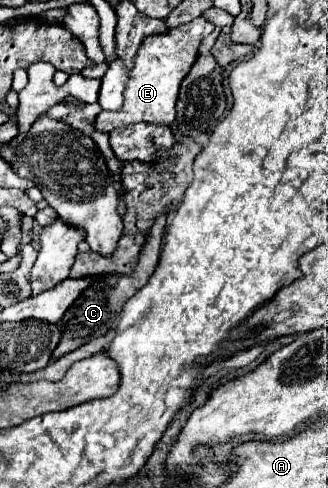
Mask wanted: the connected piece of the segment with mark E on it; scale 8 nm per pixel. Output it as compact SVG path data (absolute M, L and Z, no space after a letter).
M199 16L189 24L171 28L165 34L155 34L151 38L145 38L143 44L139 46L135 64L131 68L131 80L127 82L123 108L117 112L101 112L95 120L95 130L111 132L119 126L129 126L129 124L137 124L137 122L171 126L175 122L175 102L177 102L177 94L179 94L179 84L191 70L193 62L197 60L201 40L207 34L211 34L213 28L215 26L209 20Z

